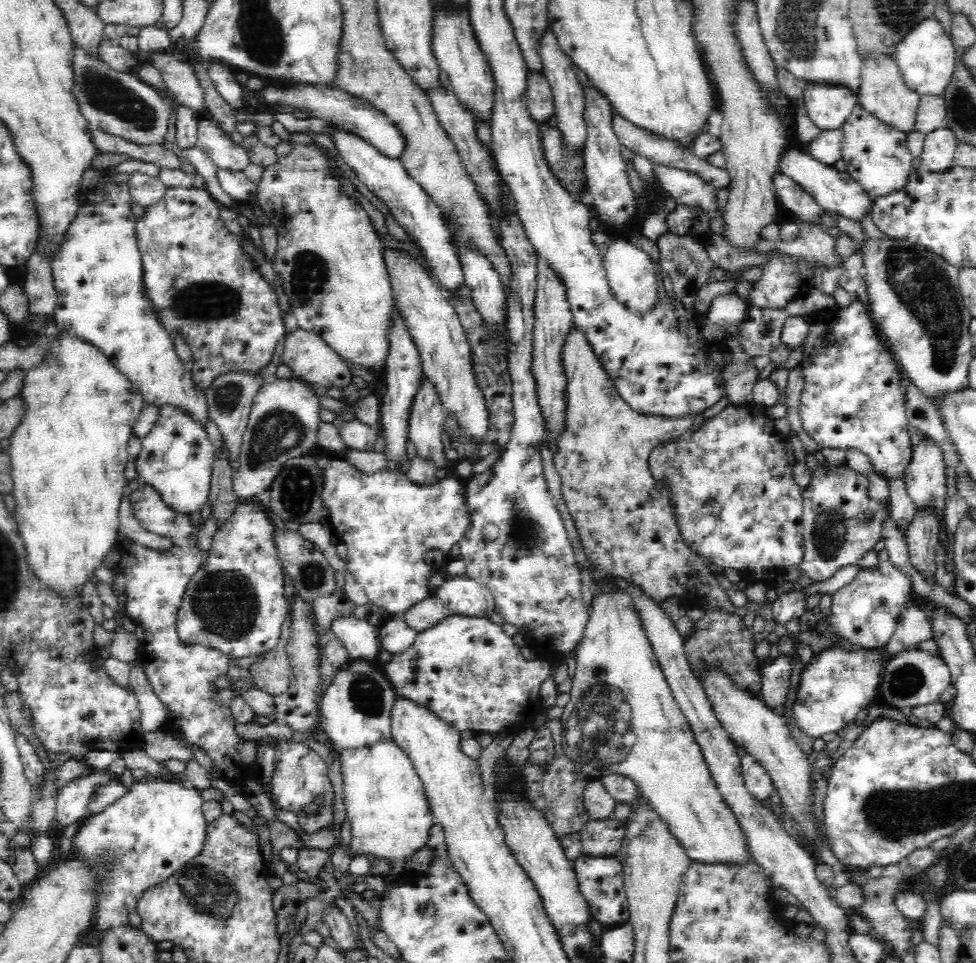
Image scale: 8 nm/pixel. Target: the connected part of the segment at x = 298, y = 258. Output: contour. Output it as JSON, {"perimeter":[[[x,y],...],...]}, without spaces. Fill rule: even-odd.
{"perimeter":[[[296,144],[292,148],[292,154],[288,154],[286,158],[280,158],[274,164],[264,168],[263,176],[258,183],[257,194],[257,212],[264,214],[270,218],[271,225],[278,232],[277,252],[274,259],[270,260],[271,266],[276,274],[276,278],[282,281],[281,287],[288,299],[288,312],[296,318],[297,326],[300,329],[316,333],[338,353],[338,356],[348,364],[351,369],[353,366],[365,369],[367,372],[380,376],[382,372],[383,362],[389,353],[389,322],[391,321],[391,286],[388,271],[383,258],[383,247],[380,237],[374,231],[373,223],[370,221],[368,214],[364,212],[364,208],[352,198],[342,194],[342,186],[338,178],[332,178],[328,162],[332,164],[330,152],[318,148],[318,146],[302,146]]]}

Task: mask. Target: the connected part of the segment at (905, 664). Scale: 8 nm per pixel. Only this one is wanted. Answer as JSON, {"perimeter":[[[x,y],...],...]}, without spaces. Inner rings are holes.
{"perimeter":[[[922,649],[901,652],[888,658],[879,688],[880,703],[898,710],[926,706],[939,700],[940,695],[951,685],[951,674],[942,657]]]}

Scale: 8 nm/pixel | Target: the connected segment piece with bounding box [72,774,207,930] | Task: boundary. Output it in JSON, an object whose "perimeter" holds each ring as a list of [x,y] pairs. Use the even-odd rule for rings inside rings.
{"perimeter":[[[146,774],[128,789],[128,792],[104,809],[104,812],[87,815],[79,823],[73,838],[72,849],[80,855],[86,867],[96,879],[97,894],[95,930],[112,930],[128,922],[130,914],[137,912],[137,904],[143,892],[169,879],[202,851],[207,822],[203,815],[204,800],[201,791],[192,785]]]}

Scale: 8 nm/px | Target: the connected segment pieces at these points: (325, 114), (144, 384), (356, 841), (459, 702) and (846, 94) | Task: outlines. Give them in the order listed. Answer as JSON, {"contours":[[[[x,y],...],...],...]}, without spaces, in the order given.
{"contours":[[[[292,83],[290,88],[286,86],[268,86],[262,92],[264,103],[290,104],[290,107],[308,111],[310,117],[327,121],[331,126],[341,131],[358,135],[364,141],[372,143],[380,153],[393,159],[401,160],[401,154],[405,149],[405,140],[396,125],[382,113],[373,108],[366,99],[356,98],[346,91],[334,89],[328,84],[308,85]]],[[[110,168],[104,170],[104,173],[110,172],[109,180],[113,180],[105,189],[98,189],[92,193],[81,192],[81,205],[77,217],[71,222],[58,252],[54,254],[50,263],[58,302],[56,311],[52,314],[55,326],[58,329],[69,330],[82,341],[98,347],[114,367],[140,391],[144,404],[180,407],[205,429],[210,421],[205,394],[193,384],[190,369],[178,359],[172,337],[162,326],[162,322],[158,321],[152,301],[146,297],[142,289],[141,252],[134,237],[134,222],[137,217],[130,211],[132,197],[129,192],[128,175],[111,171]]],[[[380,741],[370,745],[369,747],[362,747],[361,749],[348,749],[341,750],[339,755],[339,760],[341,764],[341,771],[343,776],[343,786],[344,786],[344,798],[343,803],[345,804],[346,815],[351,824],[351,841],[348,844],[344,842],[336,843],[330,847],[329,849],[321,849],[321,848],[312,848],[312,849],[300,849],[298,851],[298,860],[296,864],[299,866],[299,869],[302,872],[305,872],[310,877],[318,877],[321,871],[321,868],[327,863],[329,859],[333,856],[333,854],[338,850],[343,850],[347,852],[352,858],[356,855],[366,855],[370,858],[376,859],[384,859],[388,862],[390,869],[389,872],[383,877],[382,884],[384,884],[384,891],[389,891],[393,889],[394,886],[400,886],[400,884],[390,884],[390,881],[399,881],[399,874],[405,869],[405,862],[409,856],[416,854],[418,850],[422,847],[426,847],[427,840],[429,839],[430,829],[433,824],[433,816],[429,807],[429,802],[427,801],[424,785],[422,781],[420,781],[420,777],[418,777],[418,773],[416,773],[416,769],[414,769],[414,765],[410,762],[408,755],[402,751],[402,749],[394,744],[392,741]]],[[[450,614],[438,624],[419,632],[414,644],[407,651],[395,654],[392,660],[386,663],[384,673],[395,694],[425,706],[442,721],[455,726],[459,732],[474,730],[478,733],[518,734],[531,728],[536,716],[545,710],[539,690],[542,680],[548,678],[551,669],[550,663],[542,658],[525,660],[513,638],[488,617]]],[[[807,83],[802,99],[810,121],[822,132],[842,127],[859,105],[856,93],[844,85]]]]}

